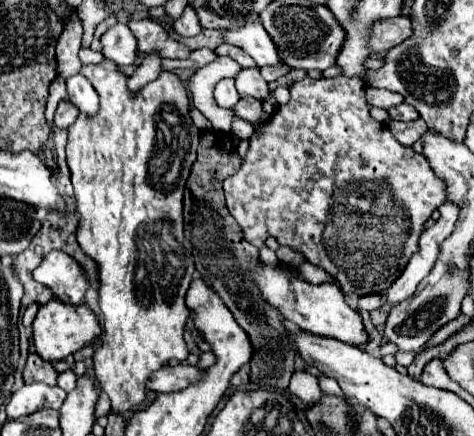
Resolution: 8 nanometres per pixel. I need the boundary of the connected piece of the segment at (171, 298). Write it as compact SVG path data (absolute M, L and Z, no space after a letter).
M112 62L102 66L82 66L82 76L90 80L100 96L100 110L88 118L84 114L68 128L66 160L72 174L76 196L76 212L80 216L76 242L80 250L98 266L100 278L100 310L102 310L102 344L94 352L94 372L100 388L112 400L112 412L124 414L146 400L146 380L170 358L188 358L184 342L184 324L188 308L184 304L186 290L194 276L194 262L184 246L182 194L190 168L196 160L200 140L198 128L188 116L190 98L180 78L162 70L160 76L146 84L134 98L126 88L128 76L120 74Z

